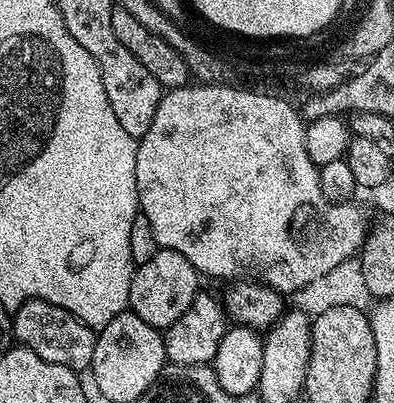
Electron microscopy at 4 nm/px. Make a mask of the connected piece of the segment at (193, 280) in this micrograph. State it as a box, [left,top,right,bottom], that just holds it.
[127,249,201,329]

